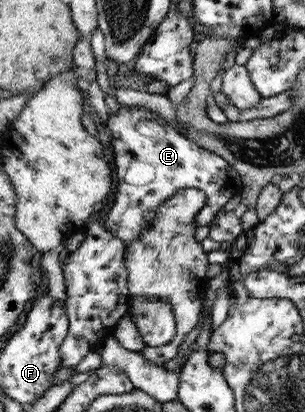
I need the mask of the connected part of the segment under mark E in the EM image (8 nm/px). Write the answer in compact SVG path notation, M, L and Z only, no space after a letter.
M133 106L109 112L107 128L112 133L114 170L118 181L115 198L105 211L107 228L125 242L143 235L153 227L157 211L179 189L194 188L204 192L206 203L196 214L196 225L209 225L225 203L243 187L238 172L219 154L200 148L176 128L160 121L152 110Z

